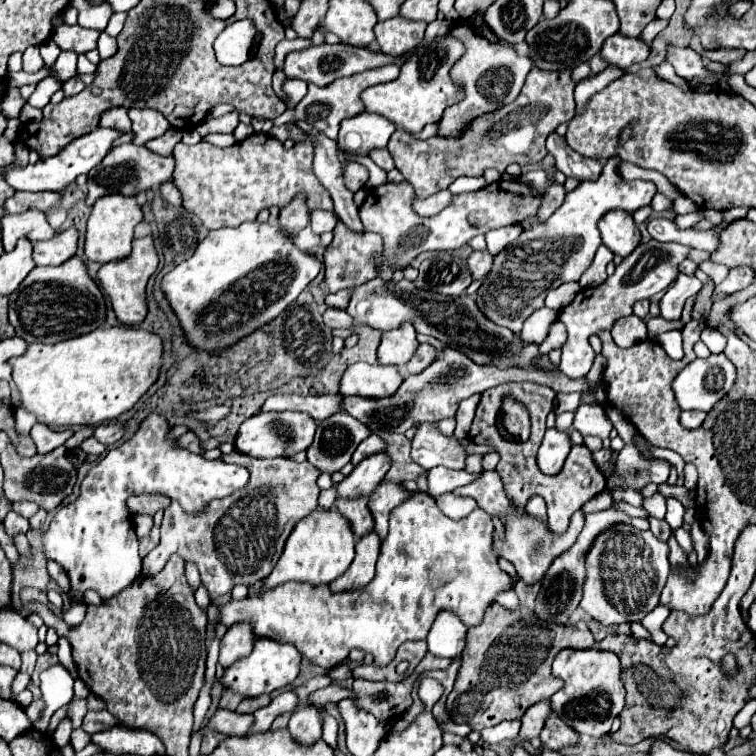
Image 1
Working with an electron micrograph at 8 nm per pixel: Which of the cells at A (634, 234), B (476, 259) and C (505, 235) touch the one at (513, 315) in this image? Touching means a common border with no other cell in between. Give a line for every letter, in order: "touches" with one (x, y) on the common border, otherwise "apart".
A: touches (604, 215)
B: touches (490, 269)
C: touches (509, 244)

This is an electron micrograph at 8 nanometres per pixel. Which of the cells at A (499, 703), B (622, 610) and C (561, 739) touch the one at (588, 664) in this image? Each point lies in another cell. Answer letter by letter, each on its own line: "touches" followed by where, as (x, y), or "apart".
A: touches (552, 663)
B: apart
C: touches (565, 722)

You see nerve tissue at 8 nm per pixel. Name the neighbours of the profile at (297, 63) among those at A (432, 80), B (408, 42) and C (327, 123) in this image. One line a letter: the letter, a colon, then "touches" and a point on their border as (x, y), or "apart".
A: touches (407, 58)
B: touches (391, 54)
C: touches (353, 74)

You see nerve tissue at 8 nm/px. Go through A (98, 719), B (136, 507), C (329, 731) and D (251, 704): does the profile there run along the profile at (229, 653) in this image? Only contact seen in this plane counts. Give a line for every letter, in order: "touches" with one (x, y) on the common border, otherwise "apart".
A: apart
B: apart
C: apart
D: apart

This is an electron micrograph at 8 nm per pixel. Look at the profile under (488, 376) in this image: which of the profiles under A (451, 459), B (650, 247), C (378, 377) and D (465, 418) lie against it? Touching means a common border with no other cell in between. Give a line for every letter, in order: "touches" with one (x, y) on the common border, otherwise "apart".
A: touches (425, 422)
B: touches (569, 376)
C: touches (376, 397)
D: touches (463, 400)

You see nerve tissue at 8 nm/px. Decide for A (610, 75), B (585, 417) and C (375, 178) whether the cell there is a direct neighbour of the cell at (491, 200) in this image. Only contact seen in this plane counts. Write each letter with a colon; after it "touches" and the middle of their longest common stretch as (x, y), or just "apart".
A: apart
B: apart
C: touches (377, 186)

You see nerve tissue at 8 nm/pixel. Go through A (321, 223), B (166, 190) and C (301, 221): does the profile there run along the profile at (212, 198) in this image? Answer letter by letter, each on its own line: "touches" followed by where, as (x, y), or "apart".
A: touches (322, 209)
B: touches (180, 193)
C: touches (295, 197)

